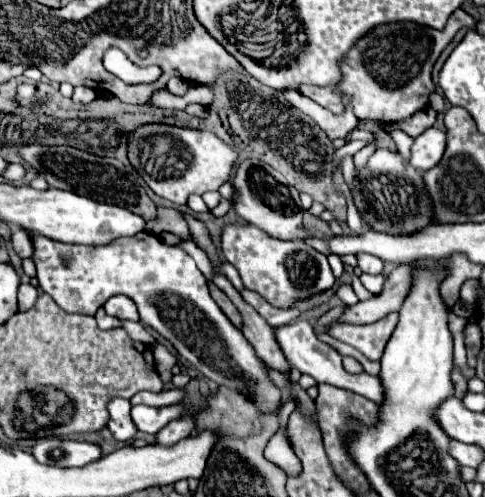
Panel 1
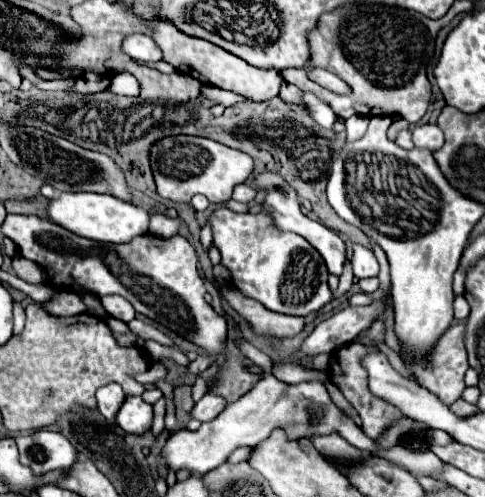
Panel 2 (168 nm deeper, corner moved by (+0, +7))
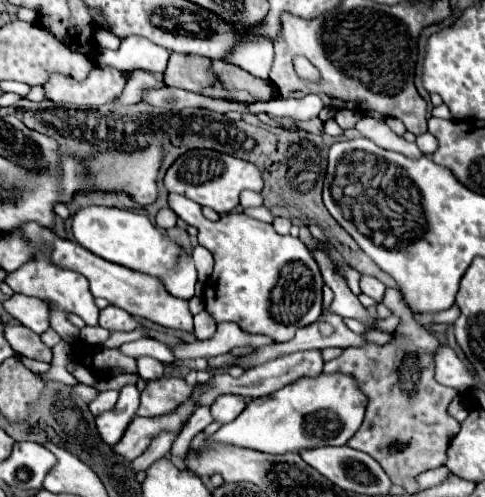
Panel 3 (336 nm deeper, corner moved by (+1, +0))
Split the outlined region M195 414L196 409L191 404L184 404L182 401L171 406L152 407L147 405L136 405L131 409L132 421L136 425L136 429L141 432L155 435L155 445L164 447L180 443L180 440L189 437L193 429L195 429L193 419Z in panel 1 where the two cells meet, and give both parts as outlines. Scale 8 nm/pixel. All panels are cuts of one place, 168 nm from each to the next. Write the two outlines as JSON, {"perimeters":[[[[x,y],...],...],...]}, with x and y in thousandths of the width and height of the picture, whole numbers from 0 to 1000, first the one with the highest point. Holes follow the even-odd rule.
{"perimeters":[[[[369,807],[353,817],[313,819],[280,815],[270,823],[272,847],[291,869],[322,875],[324,869],[359,845],[400,839],[404,823],[394,813]]],[[[379,839],[371,845],[359,845],[322,871],[320,895],[346,899],[371,891],[371,885],[390,879],[398,863],[402,863],[398,839]]]]}

